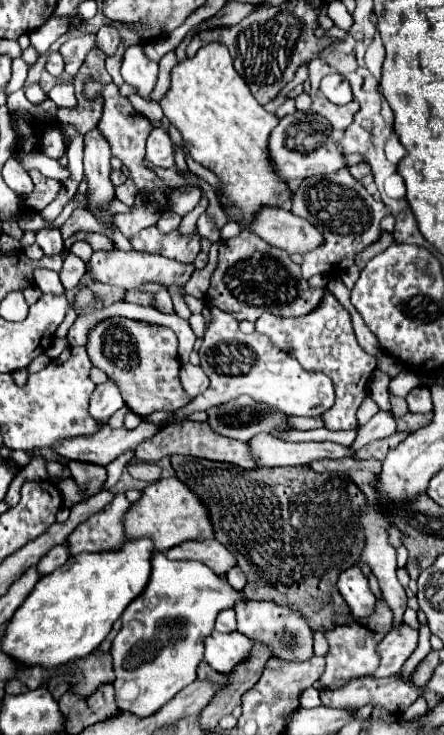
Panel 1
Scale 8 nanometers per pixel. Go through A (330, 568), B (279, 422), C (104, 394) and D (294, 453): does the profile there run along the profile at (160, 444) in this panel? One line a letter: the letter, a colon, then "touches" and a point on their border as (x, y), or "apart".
A: touches (215, 460)
B: touches (224, 436)
C: apart
D: touches (253, 454)

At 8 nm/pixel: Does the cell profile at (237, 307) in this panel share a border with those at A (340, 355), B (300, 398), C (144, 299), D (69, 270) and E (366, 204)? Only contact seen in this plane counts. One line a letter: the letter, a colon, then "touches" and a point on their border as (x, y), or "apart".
A: touches (291, 317)
B: touches (223, 310)
C: apart
D: apart
E: touches (302, 273)

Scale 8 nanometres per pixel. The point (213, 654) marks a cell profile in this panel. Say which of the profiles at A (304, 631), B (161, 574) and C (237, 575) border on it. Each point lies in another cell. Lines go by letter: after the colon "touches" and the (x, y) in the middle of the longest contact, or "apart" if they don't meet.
A: touches (245, 636)
B: touches (203, 644)
C: apart

